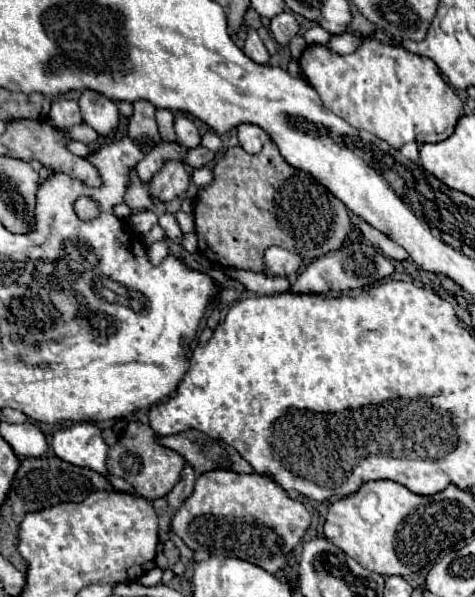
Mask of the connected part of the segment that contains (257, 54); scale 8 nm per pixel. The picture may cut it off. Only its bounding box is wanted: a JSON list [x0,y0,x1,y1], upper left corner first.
[244,27,270,65]

